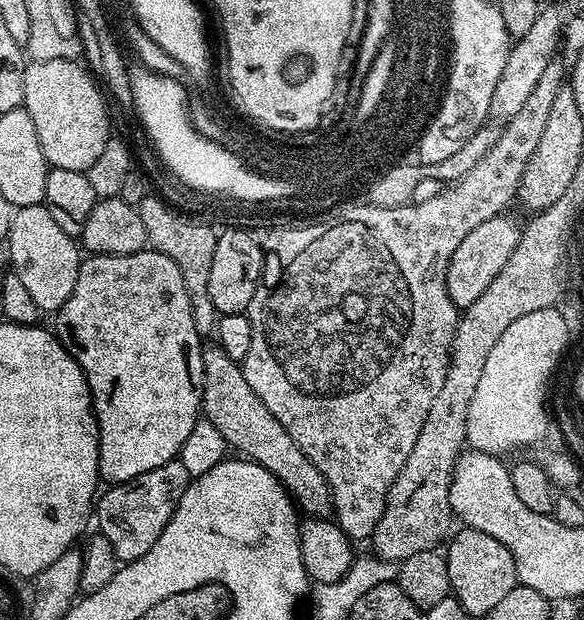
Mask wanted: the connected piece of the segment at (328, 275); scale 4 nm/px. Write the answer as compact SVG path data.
M553 60L550 64L546 64L546 72L542 72L534 92L530 92L526 104L522 104L522 109L512 118L507 119L503 125L502 136L499 137L494 148L482 157L482 160L470 170L466 177L441 189L444 190L441 194L432 194L429 198L424 199L421 197L409 205L398 208L378 208L371 204L352 206L349 210L342 211L337 218L330 219L329 222L312 222L309 226L293 224L267 235L264 273L260 275L260 283L254 292L254 300L250 300L246 311L250 320L250 328L254 328L254 344L250 344L250 352L246 352L242 363L246 384L250 384L250 388L254 388L258 400L262 400L262 404L266 404L266 408L270 408L274 420L278 420L278 424L282 424L282 428L286 428L286 432L290 432L294 444L298 444L298 448L302 448L302 452L314 463L318 472L322 472L322 476L326 476L332 489L334 521L353 540L371 539L372 534L376 531L378 520L382 520L384 515L390 488L394 484L398 472L402 472L402 464L406 464L406 460L418 440L418 432L422 432L422 424L426 424L426 416L430 416L430 408L434 405L434 400L438 397L438 392L446 380L452 337L458 321L458 308L450 300L446 288L446 272L450 260L454 256L454 252L458 252L458 244L462 244L462 240L466 240L468 233L474 232L474 228L478 228L478 224L483 224L484 221L497 218L499 214L505 213L509 209L507 206L519 195L522 172L526 172L526 164L530 164L530 156L534 156L534 152L542 140L542 131L546 129L546 120L550 117L554 99L560 90L565 89L565 86L565 63L563 66L560 60Z

